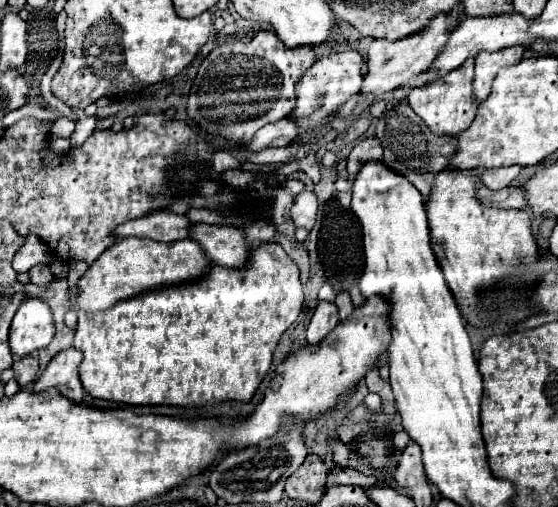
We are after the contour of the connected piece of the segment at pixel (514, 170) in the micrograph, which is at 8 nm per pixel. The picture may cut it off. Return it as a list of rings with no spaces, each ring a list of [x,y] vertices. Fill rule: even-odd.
[[[507,166],[507,168],[491,168],[487,172],[481,174],[481,182],[489,188],[489,190],[501,190],[507,188],[517,176],[519,176],[521,168],[519,166]]]

